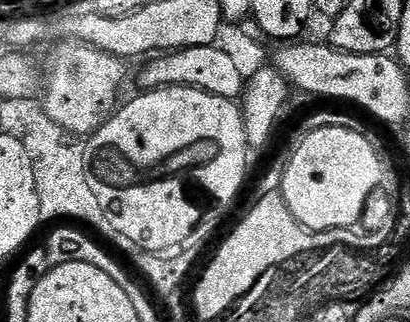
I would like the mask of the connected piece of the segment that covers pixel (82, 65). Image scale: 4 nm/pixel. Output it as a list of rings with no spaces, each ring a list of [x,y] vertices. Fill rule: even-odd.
[[[65,40],[49,62],[49,78],[47,74],[43,86],[45,114],[68,134],[92,136],[118,105],[117,93],[125,82],[125,66],[126,63],[114,54],[105,54],[83,42]]]

